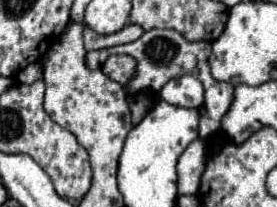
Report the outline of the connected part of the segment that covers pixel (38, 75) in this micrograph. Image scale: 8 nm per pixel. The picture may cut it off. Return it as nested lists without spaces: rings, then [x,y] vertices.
[[[35,62],[33,64],[29,64],[29,66],[25,67],[19,74],[16,76],[17,82],[21,84],[30,85],[36,80],[41,79],[43,76],[43,72],[40,68],[40,63]]]

